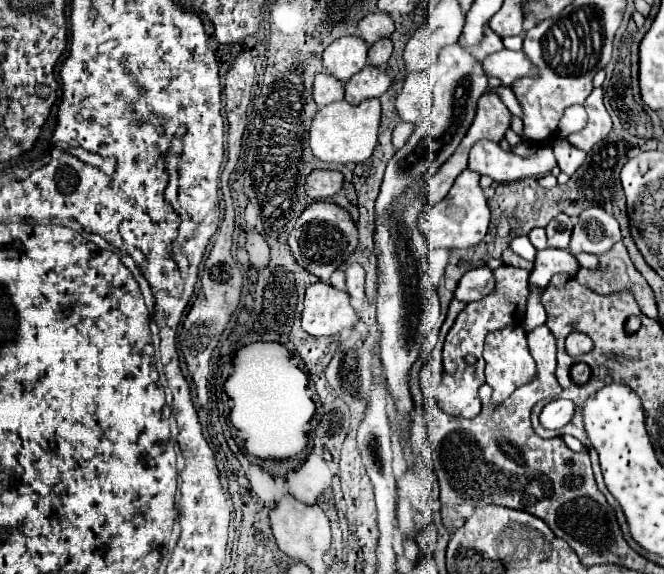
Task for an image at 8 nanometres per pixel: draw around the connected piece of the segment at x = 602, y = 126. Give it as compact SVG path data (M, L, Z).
M594 89L590 93L590 97L586 99L586 109L588 109L588 125L578 131L578 133L572 133L566 137L566 141L570 145L574 145L576 149L582 149L582 151L592 151L595 145L600 143L612 129L612 119L604 107L604 101L602 101L602 89Z

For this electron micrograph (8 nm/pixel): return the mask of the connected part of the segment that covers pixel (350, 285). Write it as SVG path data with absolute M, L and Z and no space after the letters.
M352 263L346 269L346 291L354 303L364 301L364 269L358 263Z

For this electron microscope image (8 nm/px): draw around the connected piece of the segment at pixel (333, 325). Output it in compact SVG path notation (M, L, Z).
M314 283L306 289L302 309L302 329L312 337L338 335L342 329L352 329L358 315L350 305L346 291L338 291L328 283Z

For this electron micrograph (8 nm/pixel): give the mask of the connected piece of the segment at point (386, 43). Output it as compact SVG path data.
M382 39L382 41L376 41L370 49L368 49L368 61L370 65L378 67L378 69L384 69L388 59L392 55L392 41L390 39Z

